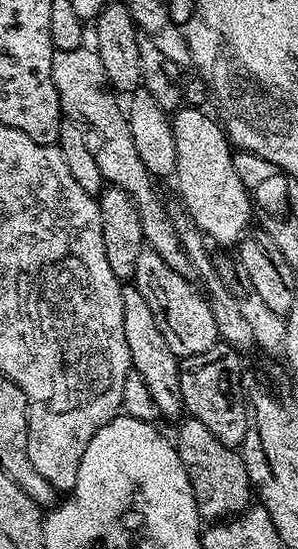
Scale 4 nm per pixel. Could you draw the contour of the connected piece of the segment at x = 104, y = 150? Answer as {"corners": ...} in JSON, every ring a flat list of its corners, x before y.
{"corners":[[86,45,72,50,56,50,51,75,59,93,62,117,77,124,77,128,85,132,85,145,89,152,93,152,97,168,101,168,104,183,126,192,136,206,140,214,146,249,157,252,161,260,165,260,165,264,169,264,169,268,173,268,178,274,190,275,193,269,189,256,186,255,185,248,178,238,172,215,168,208,166,210,163,207,163,202,155,191,151,173,137,154,124,107,119,107,119,102,115,99,118,97,108,89,107,73,105,64,101,64,101,56,94,48,88,48]]}

